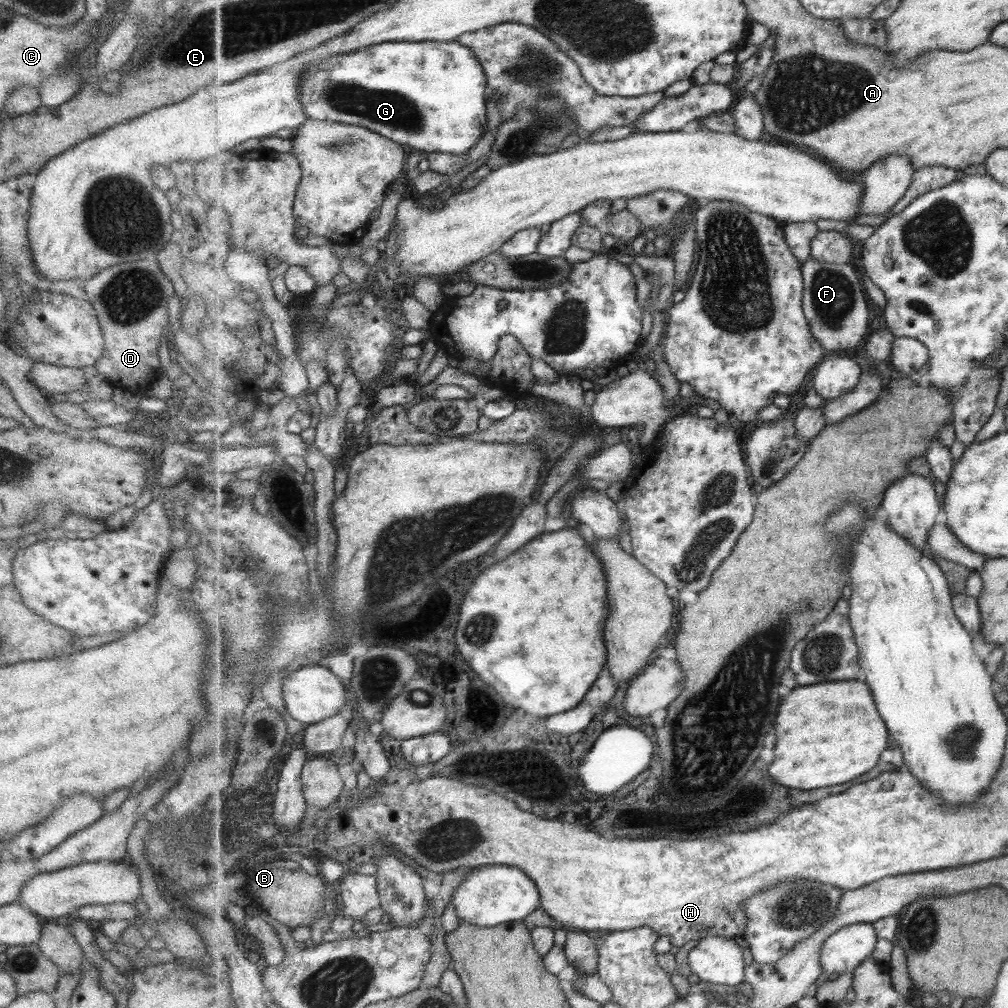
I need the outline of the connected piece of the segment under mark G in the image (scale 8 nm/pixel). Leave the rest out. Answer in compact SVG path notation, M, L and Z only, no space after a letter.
M458 40L382 42L312 64L301 80L308 119L364 126L428 152L466 154L487 134L485 67Z

